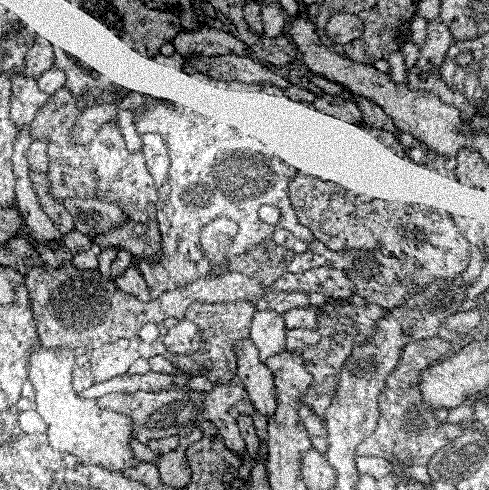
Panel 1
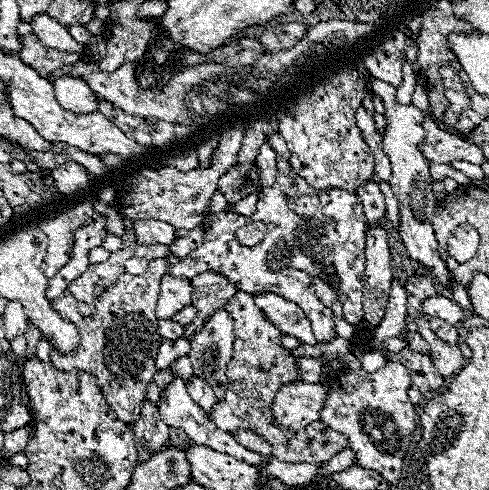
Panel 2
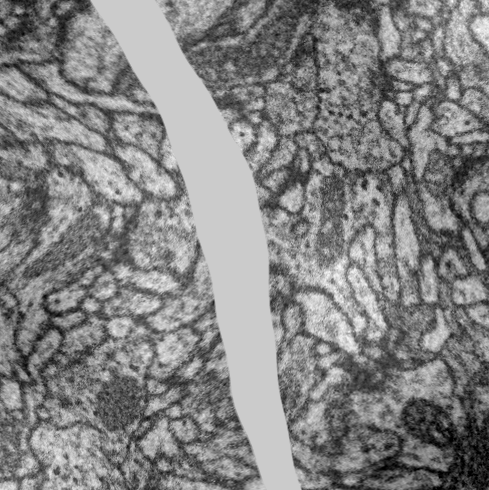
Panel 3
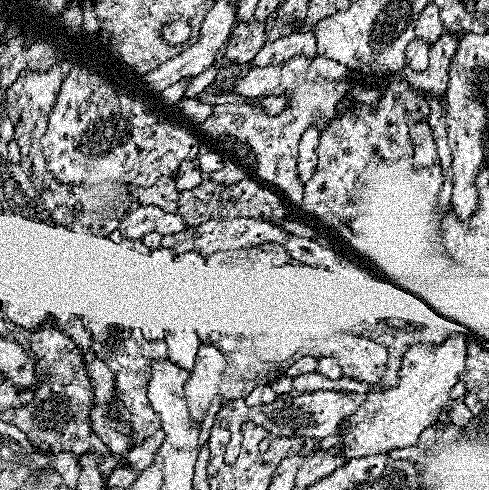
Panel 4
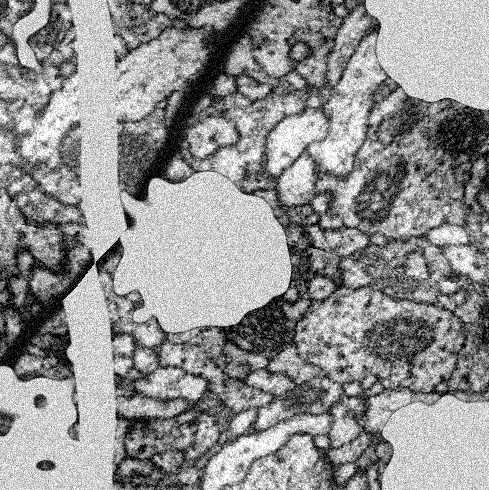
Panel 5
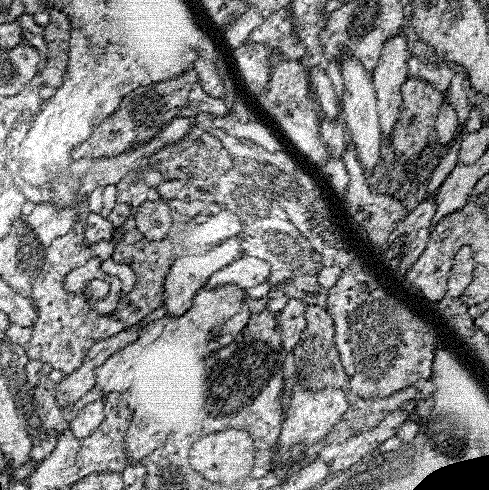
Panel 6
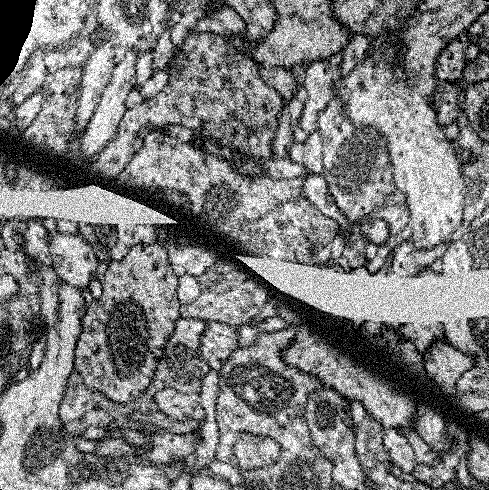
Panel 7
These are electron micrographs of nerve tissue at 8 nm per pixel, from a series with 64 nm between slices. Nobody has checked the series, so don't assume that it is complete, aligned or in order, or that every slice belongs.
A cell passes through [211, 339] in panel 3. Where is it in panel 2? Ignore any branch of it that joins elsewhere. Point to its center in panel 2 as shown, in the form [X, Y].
[212, 292]

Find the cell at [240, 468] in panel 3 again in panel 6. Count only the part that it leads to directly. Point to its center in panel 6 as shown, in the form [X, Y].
[277, 27]

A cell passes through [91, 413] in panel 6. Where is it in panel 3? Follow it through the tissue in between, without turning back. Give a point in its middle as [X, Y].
[16, 84]

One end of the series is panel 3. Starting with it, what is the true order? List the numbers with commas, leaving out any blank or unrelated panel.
3, 2, 1, 4, 5, 7, 6

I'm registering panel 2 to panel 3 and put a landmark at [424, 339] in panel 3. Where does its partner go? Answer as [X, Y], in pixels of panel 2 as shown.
[383, 340]

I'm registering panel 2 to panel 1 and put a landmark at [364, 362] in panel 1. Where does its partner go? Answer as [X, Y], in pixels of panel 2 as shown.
[206, 102]

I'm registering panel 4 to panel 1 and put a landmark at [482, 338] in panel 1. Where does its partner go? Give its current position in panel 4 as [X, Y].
[2, 331]

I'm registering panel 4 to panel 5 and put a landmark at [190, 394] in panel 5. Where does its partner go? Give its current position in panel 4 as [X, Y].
[266, 70]

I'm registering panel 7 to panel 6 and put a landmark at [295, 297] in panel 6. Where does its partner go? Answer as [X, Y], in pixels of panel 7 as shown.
[215, 320]

